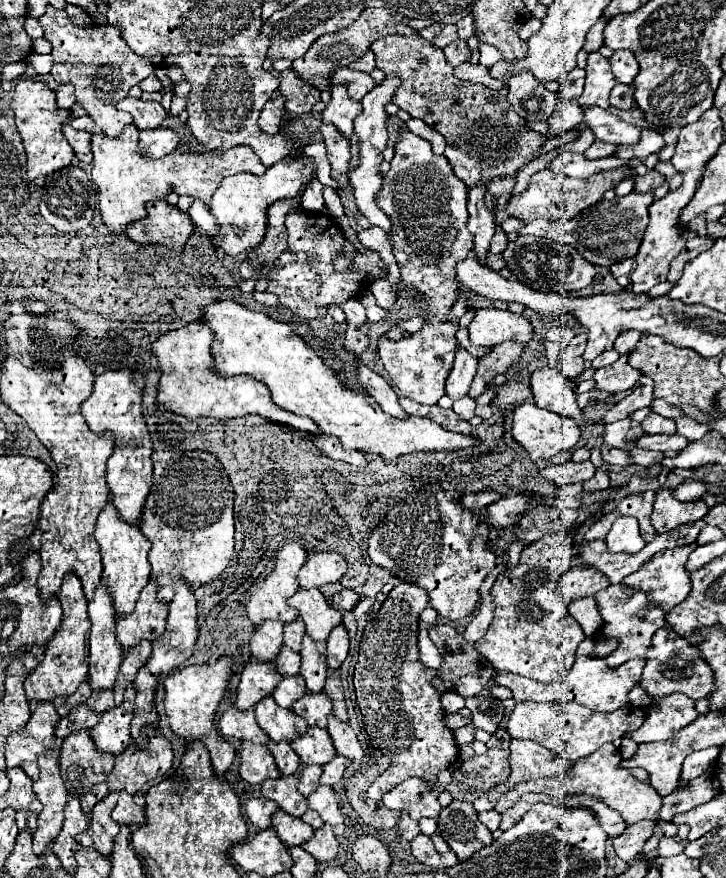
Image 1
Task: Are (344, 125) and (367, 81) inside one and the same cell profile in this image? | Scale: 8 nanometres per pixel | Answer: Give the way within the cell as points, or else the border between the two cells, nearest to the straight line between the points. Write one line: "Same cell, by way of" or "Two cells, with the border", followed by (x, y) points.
Two cells, with the border (329, 89), (334, 87), (335, 85), (344, 85), (344, 87), (348, 89), (348, 97), (350, 97), (350, 99), (353, 99), (354, 101), (361, 102)

